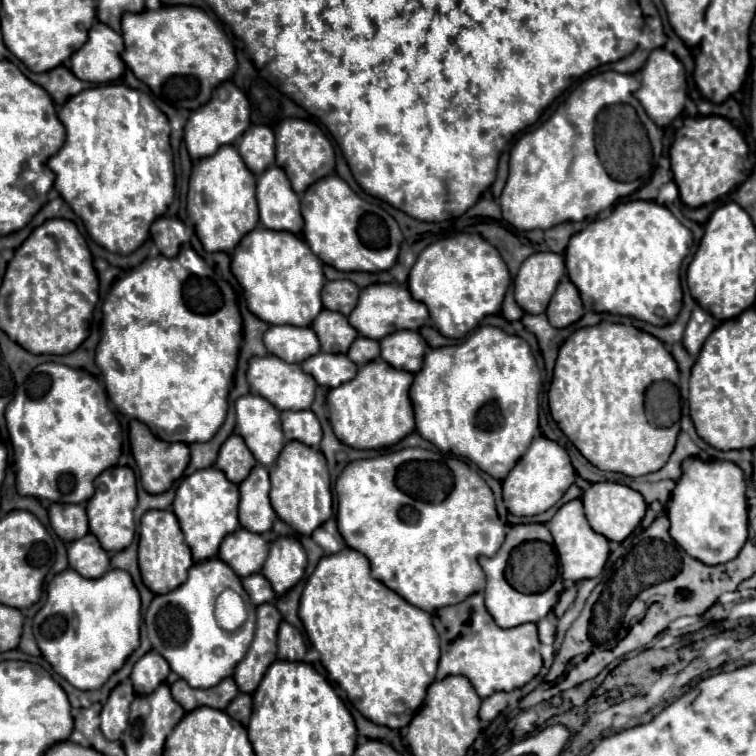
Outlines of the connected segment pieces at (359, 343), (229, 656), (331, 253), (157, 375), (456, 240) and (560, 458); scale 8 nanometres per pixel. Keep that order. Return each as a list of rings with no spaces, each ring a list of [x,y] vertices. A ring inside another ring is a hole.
[[[358,336],[350,350],[348,350],[348,358],[356,364],[356,366],[364,366],[366,362],[372,362],[380,356],[380,346],[376,340],[370,340],[370,338],[364,338],[364,336]]]
[[[210,558],[206,562],[194,564],[188,570],[188,580],[182,586],[168,594],[156,596],[144,616],[144,622],[152,648],[170,662],[170,668],[190,686],[210,688],[216,686],[222,678],[232,676],[234,666],[244,658],[254,638],[256,608],[244,592],[240,578],[234,574],[234,570],[230,570],[230,566],[226,566],[226,562],[222,562],[220,558]],[[226,588],[236,590],[244,598],[248,608],[248,622],[234,632],[222,630],[214,616],[216,598]]]
[[[326,176],[302,196],[304,240],[328,266],[342,272],[382,272],[394,266],[402,242],[396,220],[376,204],[362,200],[340,176]]]
[[[182,248],[174,258],[156,256],[116,280],[104,312],[104,336],[96,348],[96,366],[102,370],[104,386],[120,414],[144,422],[164,442],[208,442],[222,426],[228,410],[228,394],[234,380],[242,340],[242,314],[238,296],[226,282],[222,288],[224,306],[212,314],[200,314],[186,300],[184,282],[190,276],[205,277],[206,262],[198,253]]]
[[[458,234],[430,244],[408,278],[412,298],[428,306],[432,326],[446,338],[464,338],[484,316],[498,314],[508,284],[510,274],[498,250],[478,234]]]
[[[538,436],[532,440],[528,452],[518,460],[518,464],[510,470],[510,474],[502,480],[504,486],[504,506],[514,516],[536,516],[552,508],[564,492],[574,482],[576,472],[570,464],[570,458],[562,446],[548,440],[546,436]]]

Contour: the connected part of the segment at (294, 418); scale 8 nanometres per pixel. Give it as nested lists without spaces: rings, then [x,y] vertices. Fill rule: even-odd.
[[[312,410],[300,412],[280,412],[282,430],[286,440],[298,440],[306,446],[318,446],[322,440],[322,428]]]

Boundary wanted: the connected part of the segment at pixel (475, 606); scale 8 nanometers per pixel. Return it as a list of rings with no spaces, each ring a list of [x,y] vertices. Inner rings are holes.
[[[472,594],[460,604],[440,608],[434,612],[434,628],[440,636],[442,656],[438,664],[436,680],[450,674],[466,676],[480,698],[488,698],[494,692],[510,692],[528,684],[542,668],[540,640],[536,624],[520,624],[510,630],[500,628],[484,608],[484,594]]]

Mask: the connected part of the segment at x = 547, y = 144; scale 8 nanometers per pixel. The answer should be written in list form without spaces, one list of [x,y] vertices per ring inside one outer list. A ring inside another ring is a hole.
[[[602,72],[596,76],[586,78],[564,104],[558,106],[558,110],[548,118],[548,122],[541,123],[530,134],[524,134],[510,152],[510,176],[500,196],[500,208],[502,218],[512,224],[516,230],[546,230],[562,222],[582,222],[584,218],[596,216],[598,212],[610,208],[614,202],[618,202],[624,196],[630,196],[638,190],[640,182],[616,182],[612,180],[606,170],[602,170],[602,164],[598,162],[595,148],[595,121],[598,110],[610,104],[630,104],[634,98],[634,92],[638,90],[640,82],[632,74],[620,74],[620,72]]]

